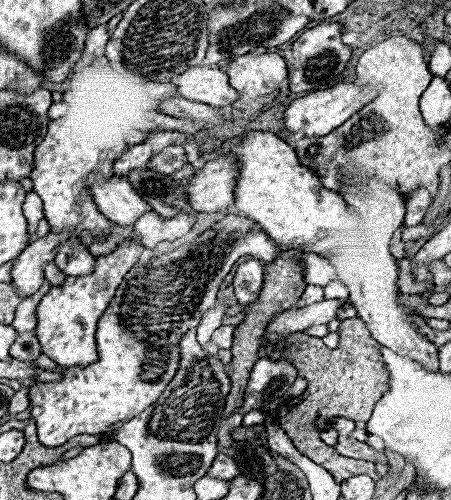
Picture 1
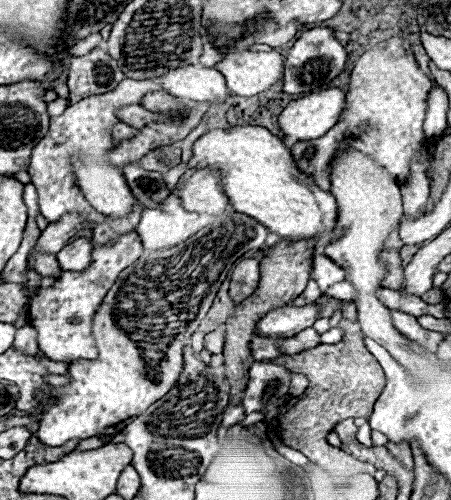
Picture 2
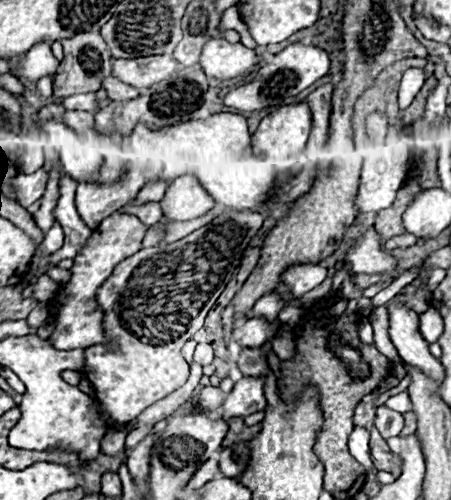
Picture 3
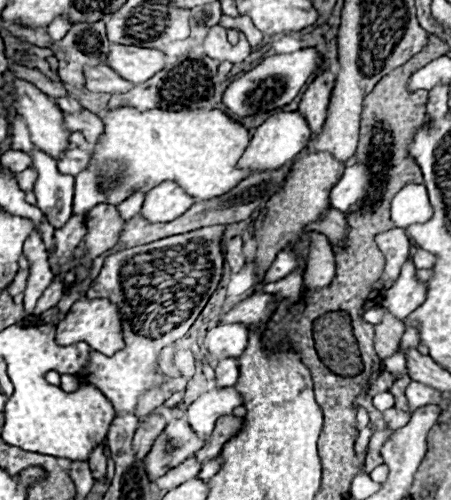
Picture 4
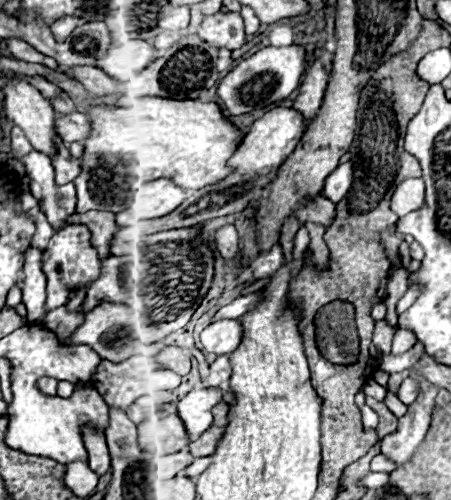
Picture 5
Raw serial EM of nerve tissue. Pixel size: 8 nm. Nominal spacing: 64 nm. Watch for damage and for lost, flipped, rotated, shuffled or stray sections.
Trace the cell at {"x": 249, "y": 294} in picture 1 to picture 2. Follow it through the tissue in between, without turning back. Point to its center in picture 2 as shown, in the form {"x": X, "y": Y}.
{"x": 246, "y": 275}

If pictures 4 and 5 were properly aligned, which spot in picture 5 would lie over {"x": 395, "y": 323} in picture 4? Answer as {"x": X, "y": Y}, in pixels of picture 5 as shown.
{"x": 394, "y": 316}

